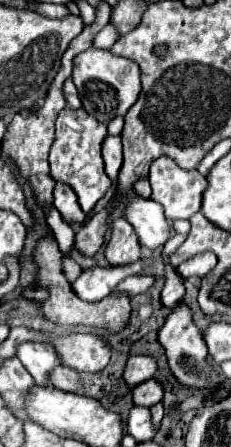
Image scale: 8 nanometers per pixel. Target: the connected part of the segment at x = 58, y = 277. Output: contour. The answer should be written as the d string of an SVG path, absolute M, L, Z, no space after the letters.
M54 240L38 242L36 252L34 252L34 260L36 260L38 268L40 268L36 280L46 284L48 290L50 290L50 298L46 302L40 302L40 306L42 306L42 310L44 310L48 320L58 322L64 328L70 328L70 326L76 326L76 324L84 324L84 326L104 326L104 328L108 328L112 332L118 332L120 328L126 326L126 322L130 318L130 296L124 294L124 292L116 292L116 294L106 296L100 302L84 302L82 298L78 298L74 294L70 282L64 276L62 254L60 254L60 250L58 250Z

